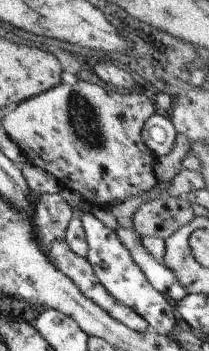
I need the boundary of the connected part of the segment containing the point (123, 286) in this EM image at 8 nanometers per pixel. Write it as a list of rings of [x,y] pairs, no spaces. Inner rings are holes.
[[[73,208],[72,212],[81,221],[84,230],[85,242],[87,242],[86,261],[93,270],[95,278],[99,284],[107,290],[117,302],[131,309],[138,314],[145,322],[149,329],[160,335],[172,335],[175,331],[175,314],[173,314],[173,303],[170,302],[164,294],[159,294],[149,282],[141,269],[133,262],[131,254],[123,244],[119,242],[115,229],[105,227],[97,218],[88,210]]]

